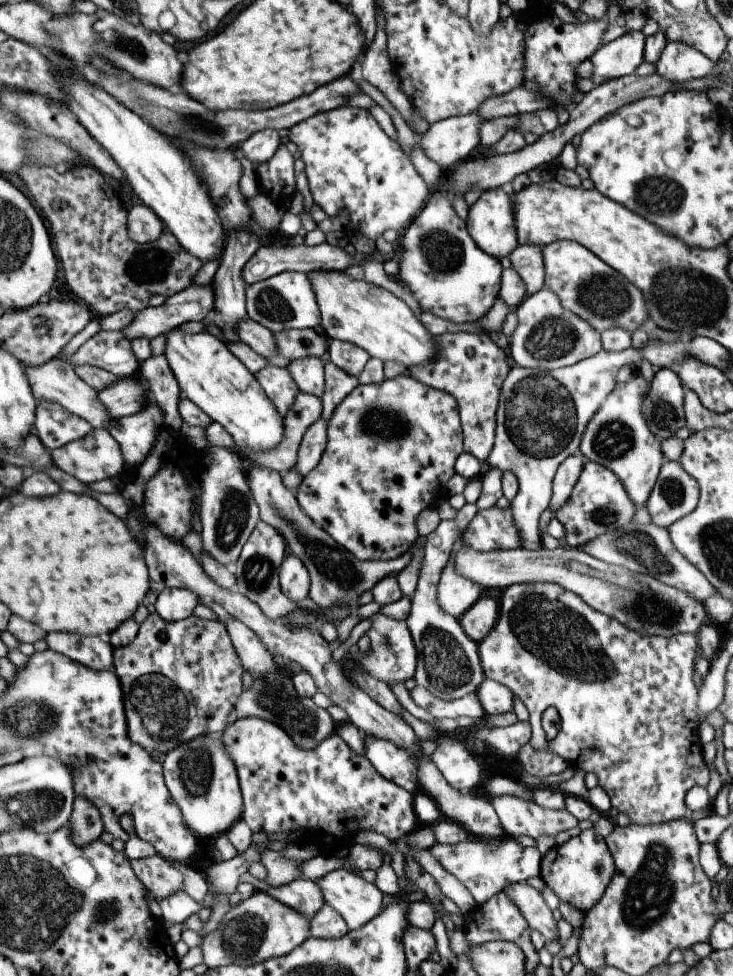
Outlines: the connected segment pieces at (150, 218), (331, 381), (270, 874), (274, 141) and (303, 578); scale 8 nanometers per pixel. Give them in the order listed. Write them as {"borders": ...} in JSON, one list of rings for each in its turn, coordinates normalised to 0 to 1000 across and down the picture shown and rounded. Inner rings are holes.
{"borders":[[[[183,205],[180,212],[172,217],[172,238],[181,249],[206,249],[220,240],[220,225],[201,213]]],[[[442,368],[441,387],[442,395],[441,404],[438,404],[437,407],[439,415],[437,428],[447,432],[457,416],[460,416],[479,400],[483,400],[483,398],[488,395],[488,390],[487,386],[471,383],[468,379],[464,379],[457,373],[453,373],[445,368]]],[[[366,870],[351,871],[353,873],[355,884],[362,888],[364,898],[362,906],[375,910],[375,908],[386,908],[394,906],[401,901],[412,900],[408,893],[408,881],[394,881],[389,879],[383,873],[372,873]]],[[[364,131],[342,137],[329,145],[329,158],[344,167],[345,170],[367,164],[382,150],[382,141],[378,133]]],[[[392,567],[382,579],[379,596],[383,607],[397,615],[409,617],[420,612],[422,588],[413,580],[413,576],[404,569]]]]}

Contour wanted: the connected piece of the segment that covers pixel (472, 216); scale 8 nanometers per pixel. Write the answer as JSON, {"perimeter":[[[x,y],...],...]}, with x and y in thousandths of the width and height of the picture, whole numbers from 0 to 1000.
{"perimeter":[[[692,193],[659,196],[653,203],[638,212],[637,223],[633,227],[648,252],[653,252],[653,256],[659,256],[662,260],[667,260],[678,266],[693,262],[708,252],[704,244],[703,225],[700,225],[700,207]]]}

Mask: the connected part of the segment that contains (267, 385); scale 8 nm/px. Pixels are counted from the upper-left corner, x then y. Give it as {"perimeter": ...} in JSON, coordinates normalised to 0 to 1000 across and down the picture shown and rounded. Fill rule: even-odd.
{"perimeter":[[[363,373],[360,377],[344,384],[362,402],[362,406],[375,416],[378,424],[383,424],[383,428],[387,428],[394,416],[402,410],[402,404],[407,402],[407,398],[402,395],[400,387],[394,385],[394,381],[389,377],[378,377]]]}

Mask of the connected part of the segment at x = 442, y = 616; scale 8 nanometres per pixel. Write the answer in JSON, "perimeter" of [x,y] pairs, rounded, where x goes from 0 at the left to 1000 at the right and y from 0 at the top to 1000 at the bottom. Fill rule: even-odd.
{"perimeter":[[[634,516],[618,532],[600,533],[593,543],[578,550],[577,574],[568,602],[559,612],[561,625],[551,635],[568,669],[568,682],[562,694],[566,702],[580,705],[588,713],[599,717],[613,718],[647,710],[660,697],[649,659],[634,651],[625,635],[607,629],[593,615],[595,599],[602,586],[617,570],[632,543],[651,525],[648,516]]]}

